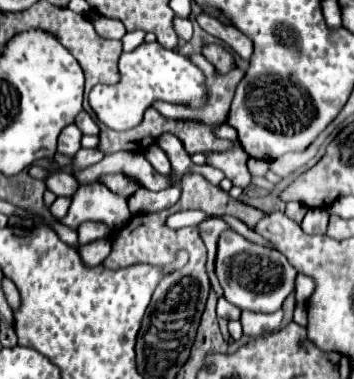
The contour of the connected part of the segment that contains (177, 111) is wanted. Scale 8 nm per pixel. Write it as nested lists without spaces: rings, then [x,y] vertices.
[[[200,54],[187,55],[206,78],[209,99],[205,109],[189,109],[183,105],[165,103],[165,101],[155,101],[153,107],[167,119],[175,121],[197,121],[197,123],[207,123],[207,125],[221,125],[227,121],[227,113],[231,107],[231,101],[235,97],[235,89],[239,81],[243,79],[243,71],[239,67],[231,69],[231,73],[217,73],[214,66]]]

